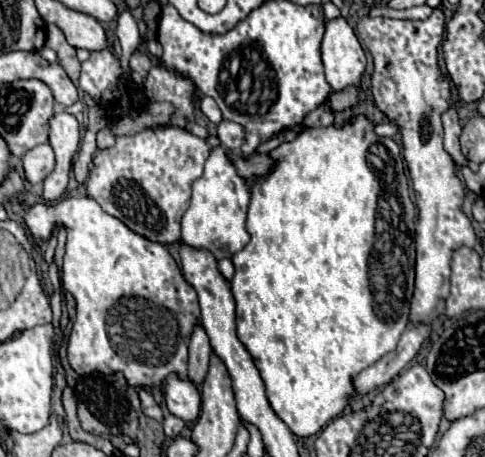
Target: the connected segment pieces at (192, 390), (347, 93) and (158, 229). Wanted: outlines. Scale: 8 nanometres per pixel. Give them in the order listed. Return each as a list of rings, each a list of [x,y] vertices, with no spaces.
[[[173,375],[165,379],[165,403],[169,413],[183,421],[195,421],[201,411],[201,397],[197,387],[191,381],[179,381]]]
[[[353,85],[341,89],[341,91],[331,91],[327,97],[327,105],[333,111],[345,111],[357,103],[357,89]]]
[[[155,127],[131,137],[117,137],[117,143],[113,147],[95,153],[87,179],[87,195],[95,199],[105,213],[121,219],[131,231],[163,245],[175,243],[181,237],[181,217],[189,207],[191,185],[203,175],[203,165],[209,157],[209,151],[211,147],[207,141],[179,127]]]

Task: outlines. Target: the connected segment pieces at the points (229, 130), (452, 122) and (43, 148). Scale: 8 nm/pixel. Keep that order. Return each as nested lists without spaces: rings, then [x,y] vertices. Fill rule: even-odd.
[[[221,121],[217,125],[217,137],[219,137],[223,147],[237,153],[239,147],[245,143],[245,129],[233,121]]]
[[[449,107],[443,113],[443,129],[445,129],[445,149],[449,149],[453,161],[457,165],[465,165],[467,159],[463,157],[459,149],[459,135],[461,135],[461,123],[459,123],[459,113],[457,107]]]
[[[49,143],[33,147],[25,157],[23,157],[23,167],[27,179],[35,185],[43,181],[53,169],[55,169],[55,153]]]

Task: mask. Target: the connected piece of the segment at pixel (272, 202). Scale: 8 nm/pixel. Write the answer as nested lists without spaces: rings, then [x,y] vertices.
[[[355,115],[341,127],[307,127],[297,133],[293,141],[285,141],[277,149],[269,151],[269,157],[275,161],[271,173],[263,179],[257,177],[255,185],[251,187],[251,203],[247,213],[247,231],[251,235],[251,241],[231,257],[235,265],[231,289],[235,297],[237,337],[247,347],[255,361],[255,367],[261,373],[273,411],[297,437],[309,437],[315,435],[333,417],[343,413],[345,405],[353,399],[353,377],[379,361],[385,353],[393,351],[409,323],[409,299],[413,295],[415,281],[415,205],[409,197],[409,185],[399,145],[389,137],[379,137],[375,133],[375,123],[369,121],[365,115]]]

